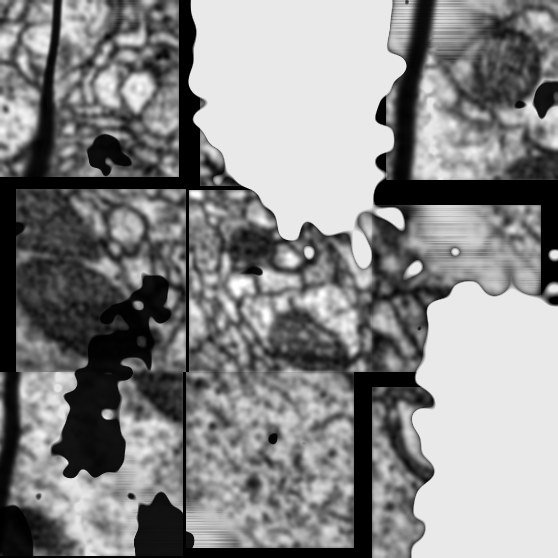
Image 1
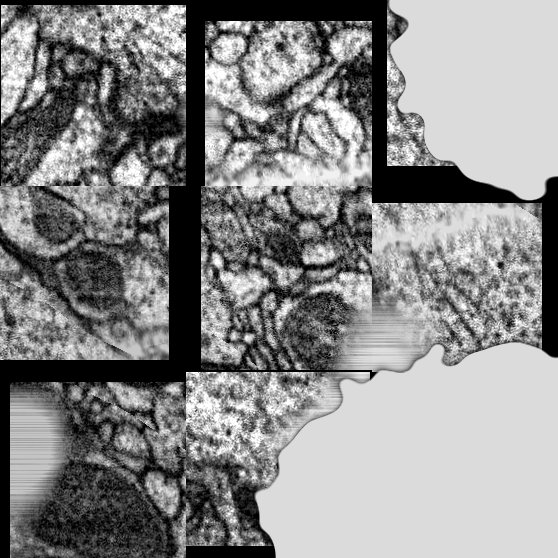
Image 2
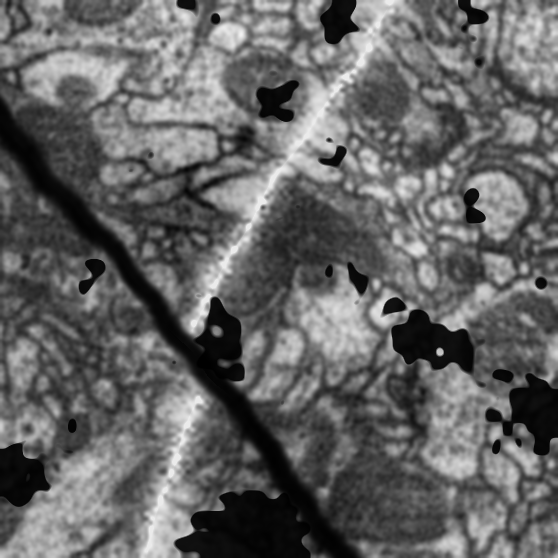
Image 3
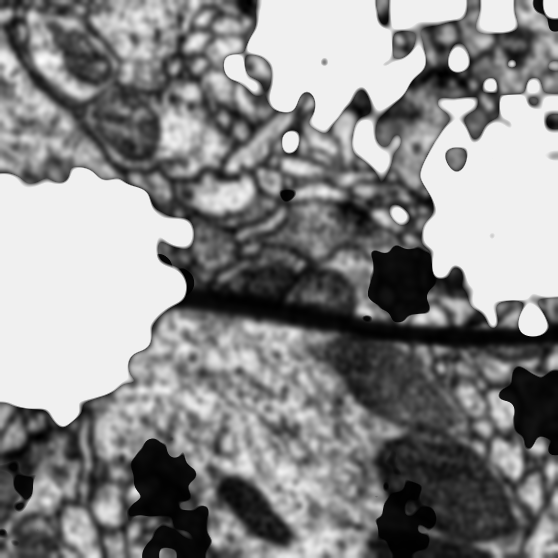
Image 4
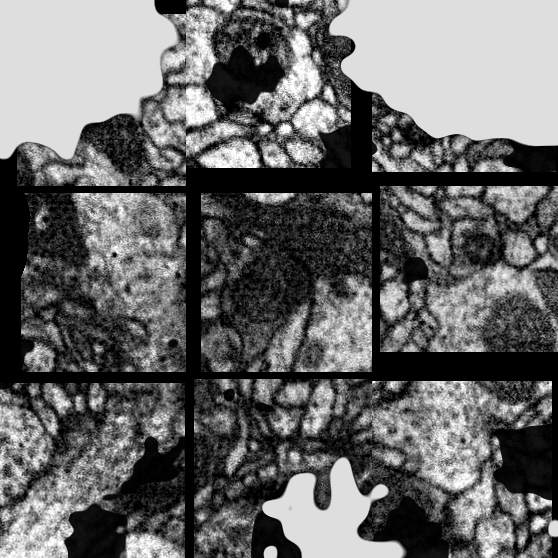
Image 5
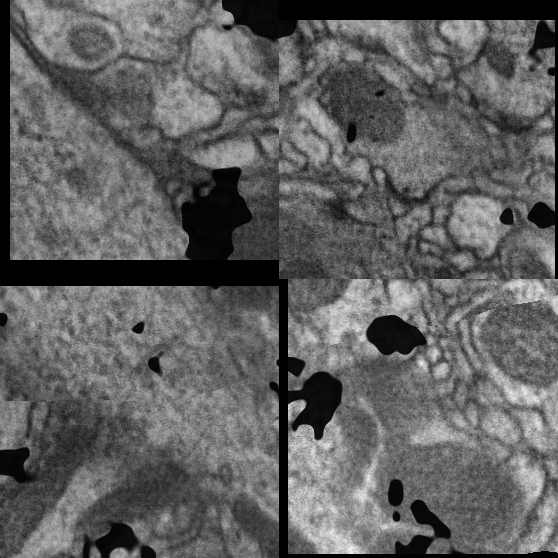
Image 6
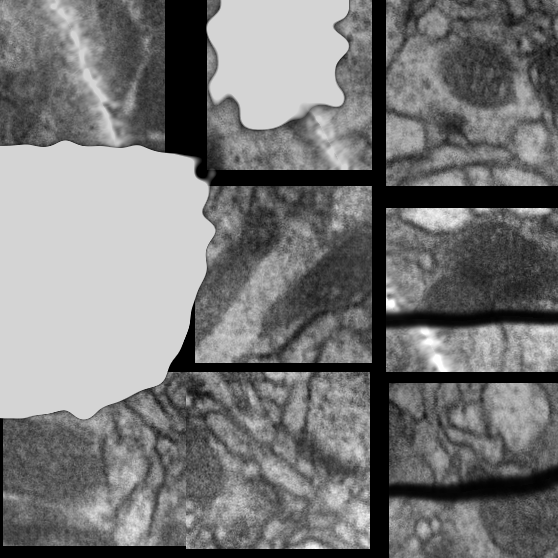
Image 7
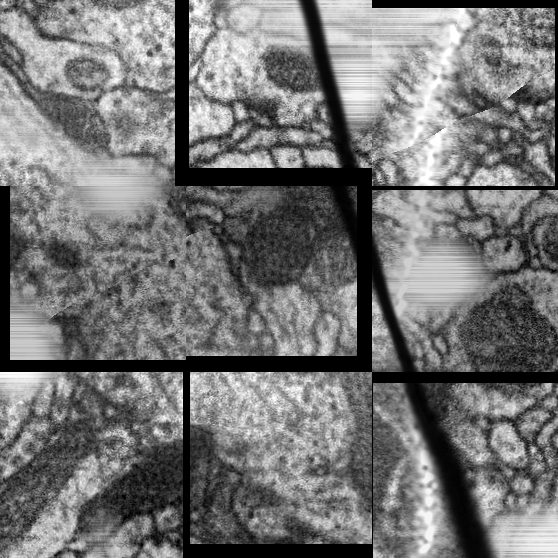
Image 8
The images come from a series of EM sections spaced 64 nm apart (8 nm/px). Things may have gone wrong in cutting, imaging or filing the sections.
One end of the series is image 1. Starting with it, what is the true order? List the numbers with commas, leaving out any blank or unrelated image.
1, 4, 2, 6, 8, 7, 3, 5

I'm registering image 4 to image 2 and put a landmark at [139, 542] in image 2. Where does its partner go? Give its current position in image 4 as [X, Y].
[483, 513]

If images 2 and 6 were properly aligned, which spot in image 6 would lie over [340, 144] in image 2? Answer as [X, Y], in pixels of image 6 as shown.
[323, 148]

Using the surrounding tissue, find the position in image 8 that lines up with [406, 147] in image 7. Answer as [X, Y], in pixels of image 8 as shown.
[215, 129]

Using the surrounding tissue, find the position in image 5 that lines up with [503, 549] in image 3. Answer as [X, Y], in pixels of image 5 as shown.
[510, 553]

